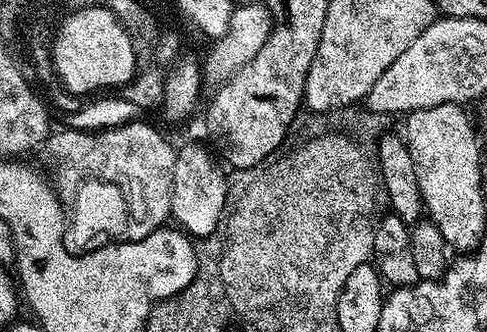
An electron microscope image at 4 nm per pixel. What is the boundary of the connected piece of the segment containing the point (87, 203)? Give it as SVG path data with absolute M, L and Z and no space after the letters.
M94 180L91 186L82 186L74 198L74 211L67 213L60 220L58 243L62 246L62 254L70 258L70 262L82 262L82 258L94 258L100 248L116 241L126 246L131 239L127 237L130 216L126 209L126 198L115 186Z

